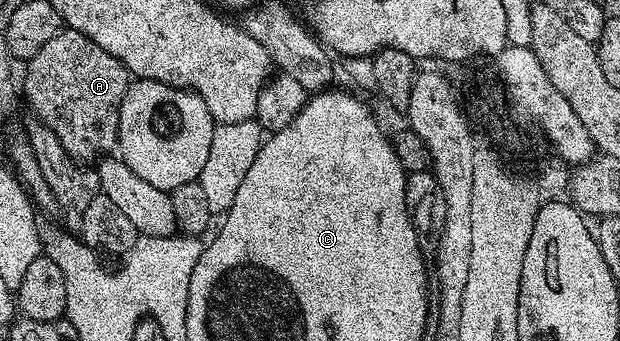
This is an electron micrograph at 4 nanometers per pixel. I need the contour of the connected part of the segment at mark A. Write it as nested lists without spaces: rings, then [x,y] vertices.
[[[65,27],[27,61],[25,68],[28,69],[24,80],[22,76],[23,99],[32,107],[35,119],[60,139],[63,151],[68,151],[76,160],[92,162],[117,147],[115,131],[88,132],[91,128],[116,130],[120,127],[120,107],[130,83],[130,73],[114,54],[102,50],[89,36]]]

